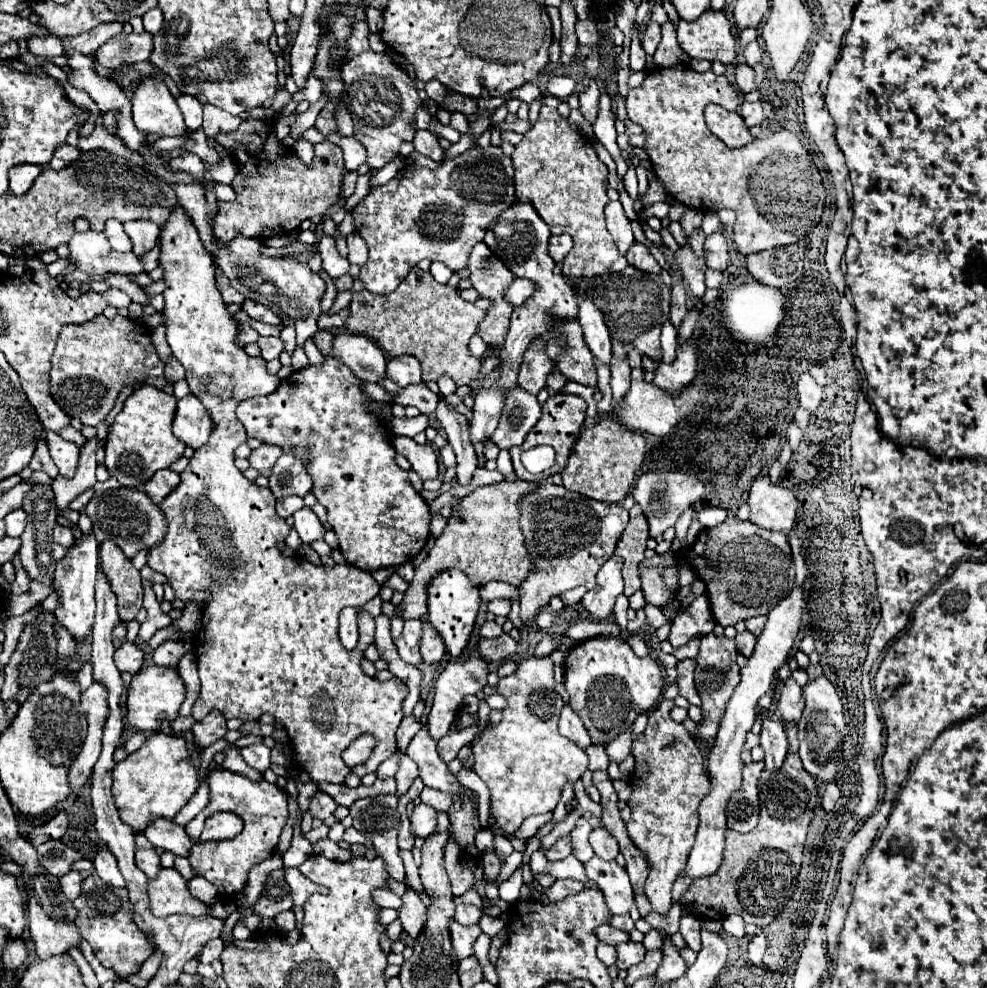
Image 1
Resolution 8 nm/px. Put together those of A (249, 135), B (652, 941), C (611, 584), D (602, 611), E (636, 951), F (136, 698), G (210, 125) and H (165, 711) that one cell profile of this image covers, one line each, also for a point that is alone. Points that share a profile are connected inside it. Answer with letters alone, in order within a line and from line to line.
A
B
C D
E
F H
G

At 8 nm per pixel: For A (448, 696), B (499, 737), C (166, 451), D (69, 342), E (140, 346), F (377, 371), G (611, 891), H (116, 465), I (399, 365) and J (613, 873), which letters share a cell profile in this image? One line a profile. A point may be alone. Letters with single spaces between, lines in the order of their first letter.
A
B
C H
D E
F
G J
I

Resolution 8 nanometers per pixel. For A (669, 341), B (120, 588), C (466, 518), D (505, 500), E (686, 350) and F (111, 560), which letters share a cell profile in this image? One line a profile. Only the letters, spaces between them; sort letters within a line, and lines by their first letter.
A
B F
C D
E

